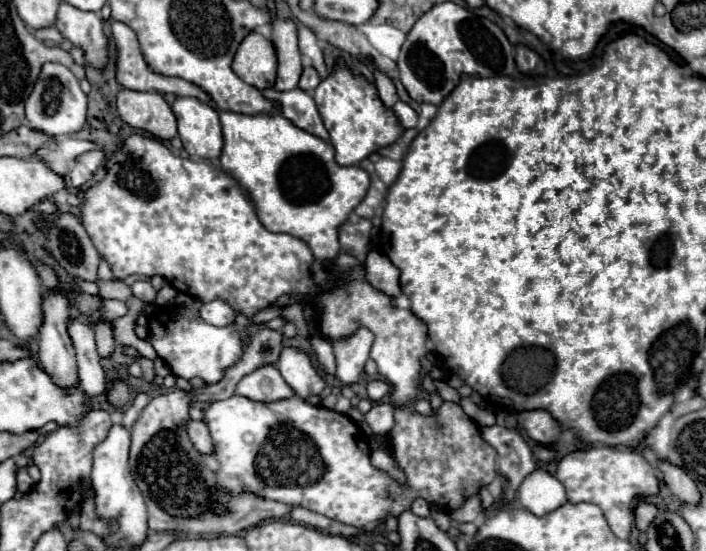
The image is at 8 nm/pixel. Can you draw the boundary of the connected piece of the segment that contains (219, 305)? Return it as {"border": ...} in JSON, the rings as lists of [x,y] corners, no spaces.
{"border":[[[211,301],[211,303],[205,303],[201,309],[199,309],[199,315],[205,323],[211,323],[211,325],[217,325],[217,327],[227,327],[235,321],[235,313],[229,305],[225,305],[223,301]]]}

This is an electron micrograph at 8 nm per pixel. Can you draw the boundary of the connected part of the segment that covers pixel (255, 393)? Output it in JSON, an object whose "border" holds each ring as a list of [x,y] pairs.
{"border":[[[261,365],[253,373],[245,375],[239,381],[235,393],[249,397],[251,401],[279,401],[295,395],[293,389],[279,375],[275,365]]]}

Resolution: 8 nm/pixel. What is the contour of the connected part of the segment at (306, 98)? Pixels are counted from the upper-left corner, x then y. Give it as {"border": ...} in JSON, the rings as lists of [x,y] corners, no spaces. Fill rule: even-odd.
{"border":[[[273,88],[263,90],[262,94],[266,99],[279,101],[283,105],[283,115],[293,125],[297,125],[299,129],[303,129],[303,131],[307,131],[307,133],[323,139],[323,141],[329,139],[311,95],[307,95],[301,89],[279,93]]]}

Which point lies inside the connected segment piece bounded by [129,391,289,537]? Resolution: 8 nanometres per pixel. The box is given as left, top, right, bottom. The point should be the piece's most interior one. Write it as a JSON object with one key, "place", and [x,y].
{"place":[181,494]}

